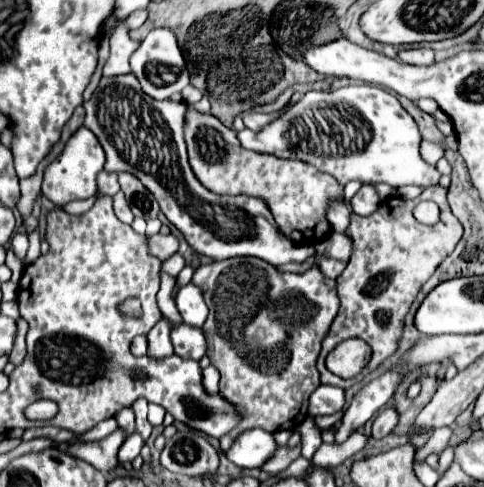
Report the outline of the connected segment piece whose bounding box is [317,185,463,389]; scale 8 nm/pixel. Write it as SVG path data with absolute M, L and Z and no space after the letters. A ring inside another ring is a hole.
M433 185L433 187L427 187L413 201L405 201L401 197L387 199L369 217L359 217L353 213L347 235L351 235L355 245L353 245L353 255L351 255L345 271L335 279L341 307L331 325L331 331L327 333L327 337L323 341L323 349L317 359L321 383L337 385L341 389L349 389L353 383L359 383L367 371L373 371L385 357L395 353L399 337L401 337L405 313L409 311L411 303L415 301L415 295L421 289L421 285L435 273L439 263L449 253L453 253L455 245L459 243L459 239L463 235L463 227L449 209L447 189L441 185ZM425 199L435 201L441 209L439 223L435 223L431 227L421 225L413 217L413 207ZM351 337L359 337L359 339L367 341L367 345L371 347L371 359L359 375L343 381L341 377L337 377L325 369L325 357L329 351L333 351L335 345L339 345L341 341L351 339Z

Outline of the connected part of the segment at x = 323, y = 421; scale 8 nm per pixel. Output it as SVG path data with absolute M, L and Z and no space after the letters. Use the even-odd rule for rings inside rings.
M343 411L333 413L333 415L321 415L321 417L313 417L313 421L315 421L315 425L317 425L317 427L321 427L321 429L329 429L329 427L333 427L337 421L341 421L341 417L343 417Z

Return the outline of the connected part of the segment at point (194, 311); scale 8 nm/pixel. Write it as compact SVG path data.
M187 283L179 289L177 297L177 309L183 317L183 323L187 325L193 325L193 327L201 327L205 323L205 317L207 317L207 305L203 301L203 295L201 295L201 289L193 283Z

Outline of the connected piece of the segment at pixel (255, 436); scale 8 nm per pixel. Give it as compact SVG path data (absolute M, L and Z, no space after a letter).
M249 429L243 431L233 445L225 451L225 457L239 465L239 467L261 467L277 449L275 439L271 433L265 433L263 429Z

